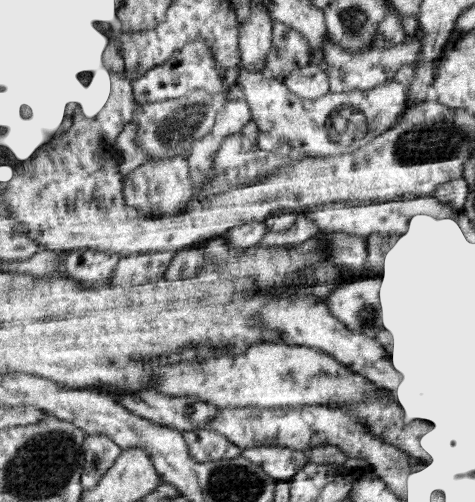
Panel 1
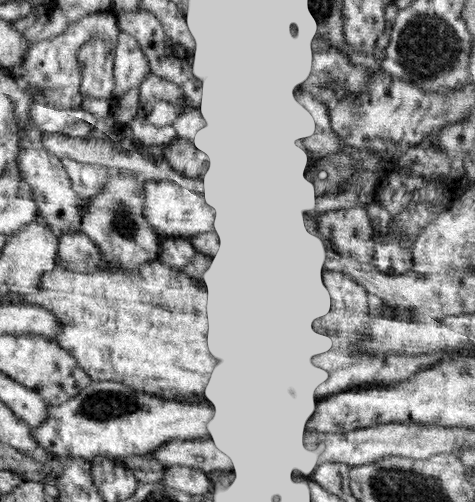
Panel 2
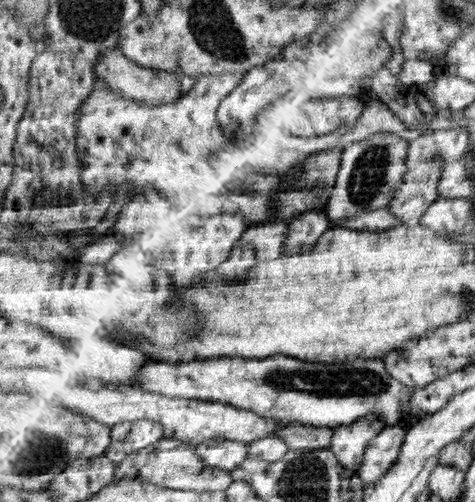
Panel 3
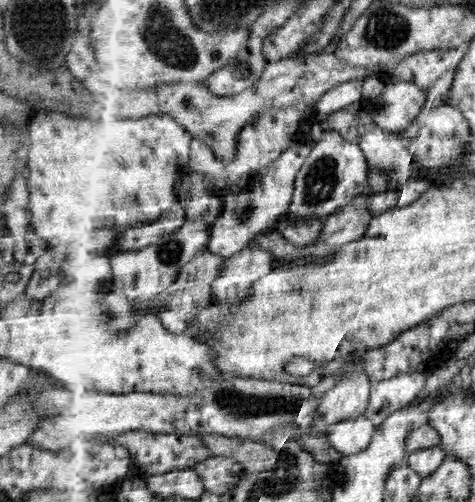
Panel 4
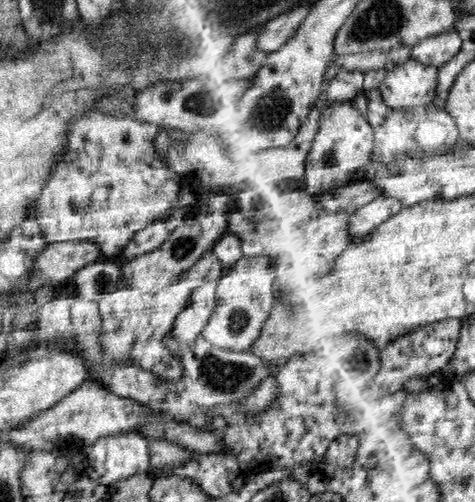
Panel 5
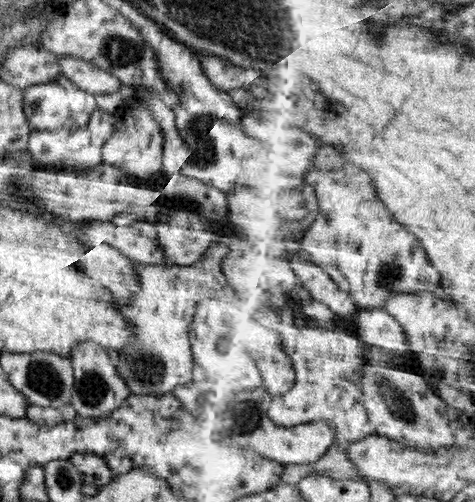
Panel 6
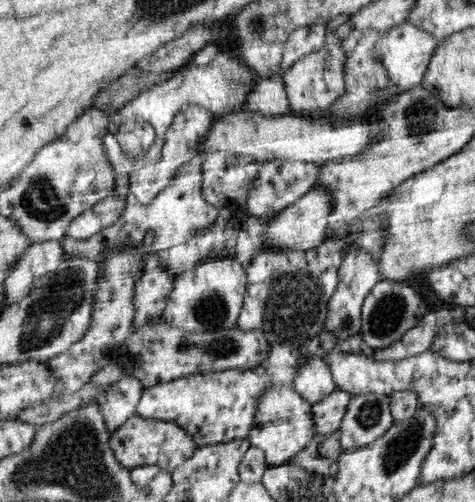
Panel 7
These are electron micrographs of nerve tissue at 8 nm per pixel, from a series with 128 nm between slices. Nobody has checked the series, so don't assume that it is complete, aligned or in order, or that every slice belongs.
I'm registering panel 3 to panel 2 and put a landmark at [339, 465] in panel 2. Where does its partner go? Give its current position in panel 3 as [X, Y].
[132, 421]

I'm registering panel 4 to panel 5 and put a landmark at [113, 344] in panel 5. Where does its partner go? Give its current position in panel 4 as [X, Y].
[100, 345]

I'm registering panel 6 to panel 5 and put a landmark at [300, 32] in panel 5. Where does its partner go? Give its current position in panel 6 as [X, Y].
[184, 57]

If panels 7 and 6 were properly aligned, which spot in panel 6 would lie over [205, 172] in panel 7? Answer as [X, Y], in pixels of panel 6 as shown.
[228, 234]

